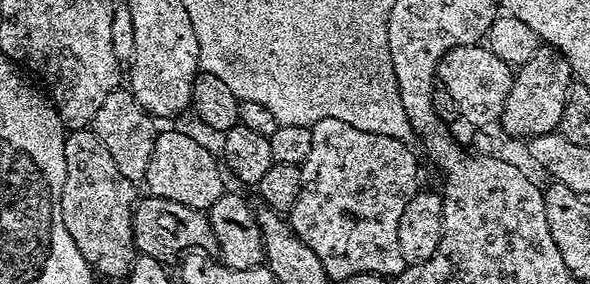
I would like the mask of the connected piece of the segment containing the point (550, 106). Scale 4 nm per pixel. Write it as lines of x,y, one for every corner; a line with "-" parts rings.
540,46
537,54
533,54
533,58
529,58
529,62
522,64
515,72
509,98
505,98
505,110
498,118
502,131
516,138
530,138
556,131
572,83
573,73
567,59
555,48

